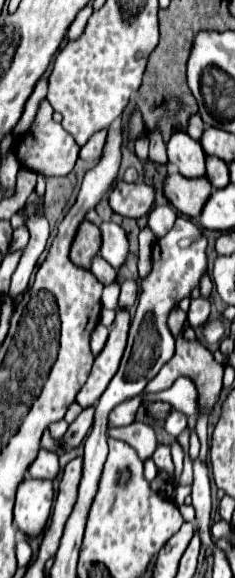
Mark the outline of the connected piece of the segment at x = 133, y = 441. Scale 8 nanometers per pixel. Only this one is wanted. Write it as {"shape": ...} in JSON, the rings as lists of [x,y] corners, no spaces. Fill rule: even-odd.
{"shape":[[[134,421],[132,425],[118,427],[118,429],[116,427],[108,429],[108,435],[114,439],[122,439],[122,441],[130,443],[138,451],[142,461],[152,459],[156,447],[158,447],[156,431],[148,423],[142,423],[142,421]]]}

